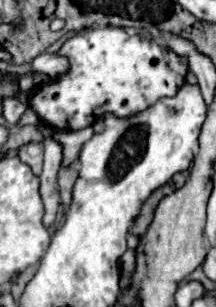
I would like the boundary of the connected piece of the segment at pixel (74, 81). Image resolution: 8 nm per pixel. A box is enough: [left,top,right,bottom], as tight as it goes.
[30,27,186,131]

